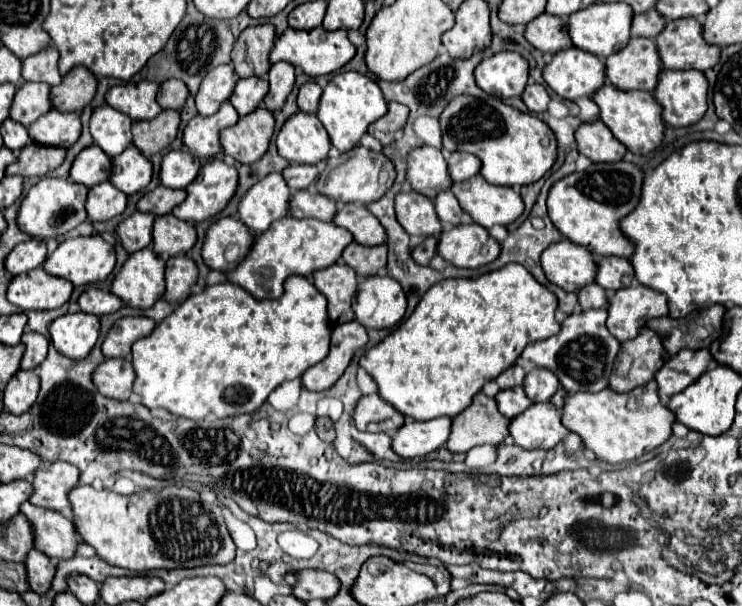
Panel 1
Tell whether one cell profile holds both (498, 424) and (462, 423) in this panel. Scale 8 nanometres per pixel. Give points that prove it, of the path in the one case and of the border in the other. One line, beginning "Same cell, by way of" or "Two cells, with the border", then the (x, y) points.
Same cell, by way of (480, 422)

